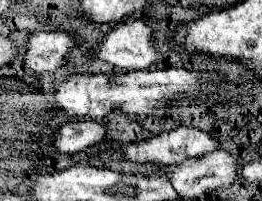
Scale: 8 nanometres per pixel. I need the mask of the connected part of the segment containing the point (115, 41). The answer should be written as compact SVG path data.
M125 21L119 23L99 45L99 59L121 67L121 69L149 69L151 63L161 59L161 51L155 45L155 31L143 21Z

